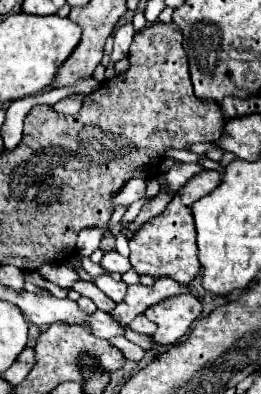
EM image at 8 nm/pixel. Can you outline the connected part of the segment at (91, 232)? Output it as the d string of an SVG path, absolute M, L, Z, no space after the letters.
M98 228L82 230L78 234L78 250L80 250L80 254L82 256L90 256L94 250L98 250L102 234L104 234L104 230L98 230Z

